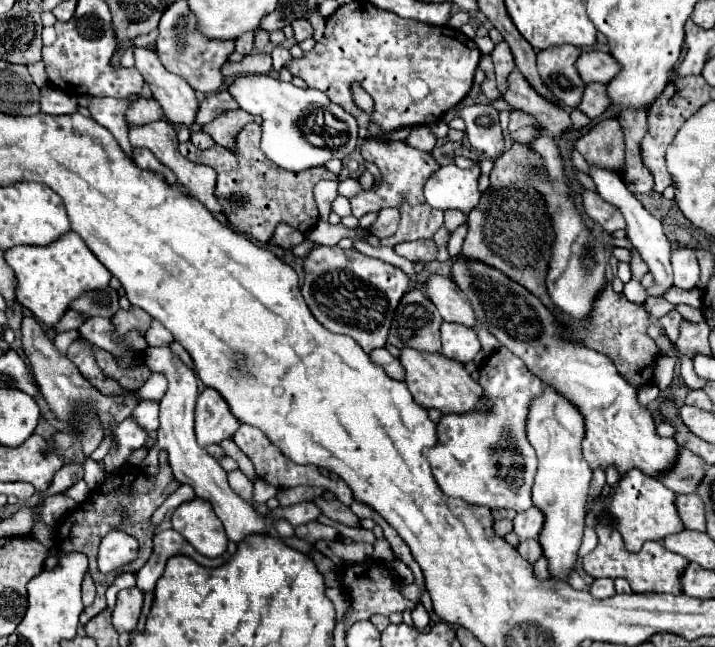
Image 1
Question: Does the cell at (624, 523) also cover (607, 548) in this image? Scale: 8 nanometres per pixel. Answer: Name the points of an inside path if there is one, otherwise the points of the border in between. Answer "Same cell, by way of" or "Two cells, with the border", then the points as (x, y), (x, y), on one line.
Two cells, with the border (582, 559), (595, 548), (595, 525), (598, 524), (618, 530), (626, 550), (633, 553), (638, 553), (647, 541), (662, 543)

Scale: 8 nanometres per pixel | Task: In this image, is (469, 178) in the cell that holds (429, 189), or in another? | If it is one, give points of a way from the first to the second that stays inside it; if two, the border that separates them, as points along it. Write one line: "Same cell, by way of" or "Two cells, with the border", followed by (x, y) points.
Same cell, by way of (449, 187)

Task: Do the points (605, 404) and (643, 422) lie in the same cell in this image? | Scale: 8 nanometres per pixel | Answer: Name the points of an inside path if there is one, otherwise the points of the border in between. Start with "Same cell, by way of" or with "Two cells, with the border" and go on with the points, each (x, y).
Same cell, by way of (611, 382)

